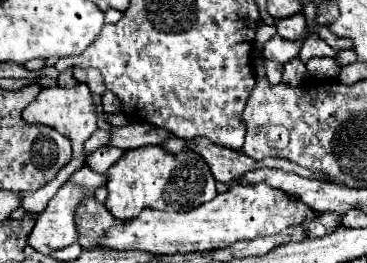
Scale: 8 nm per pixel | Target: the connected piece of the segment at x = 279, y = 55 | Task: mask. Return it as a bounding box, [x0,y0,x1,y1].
[262,35,302,63]

